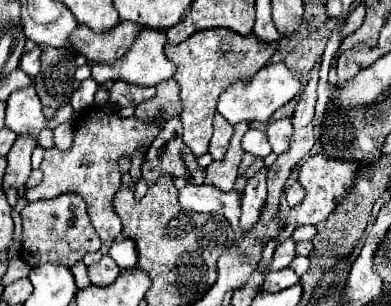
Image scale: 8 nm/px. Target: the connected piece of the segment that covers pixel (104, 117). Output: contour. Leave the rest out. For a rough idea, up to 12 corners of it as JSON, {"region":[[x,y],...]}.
{"region":[[91,109],[69,151],[47,149],[27,201],[77,193],[101,241],[121,233],[119,159],[163,129]]}

